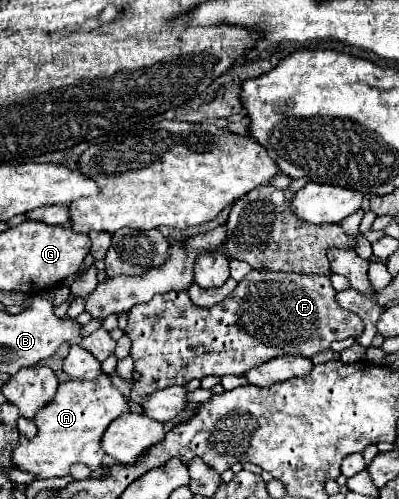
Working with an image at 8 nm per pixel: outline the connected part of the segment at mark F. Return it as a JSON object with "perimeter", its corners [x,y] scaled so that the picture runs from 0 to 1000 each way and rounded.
{"perimeter":[[[629,541],[624,553],[614,553],[614,561],[594,569],[574,601],[559,601],[554,609],[539,609],[529,617],[504,617],[484,609],[469,585],[419,585],[388,593],[373,609],[343,609],[323,621],[313,661],[333,685],[328,713],[338,721],[338,741],[358,754],[333,766],[328,802],[358,810],[383,786],[424,778],[434,770],[469,770],[484,758],[554,758],[569,749],[609,754],[629,737],[714,709],[779,717],[820,701],[840,681],[900,677],[910,665],[910,641],[895,629],[845,613],[840,581],[830,577],[825,553]]]}

